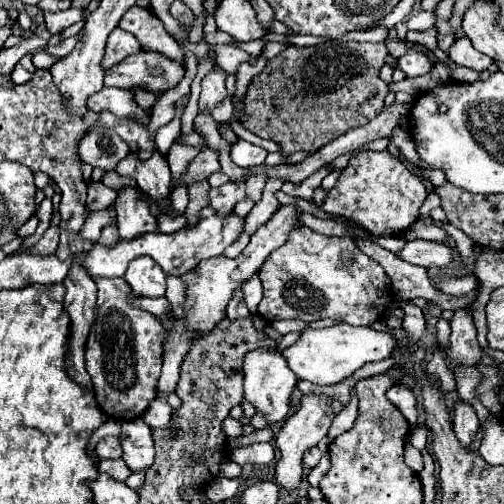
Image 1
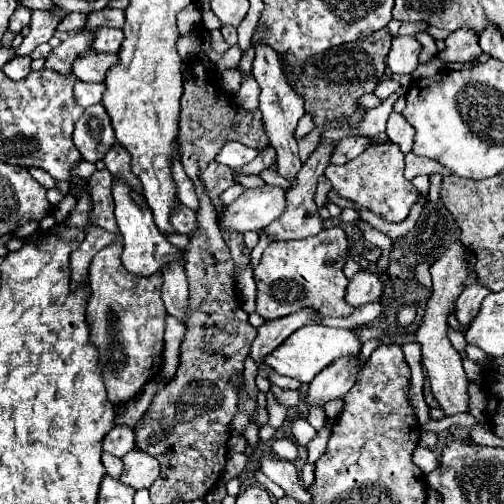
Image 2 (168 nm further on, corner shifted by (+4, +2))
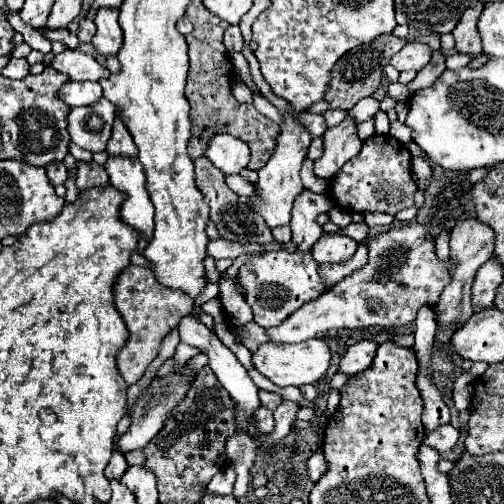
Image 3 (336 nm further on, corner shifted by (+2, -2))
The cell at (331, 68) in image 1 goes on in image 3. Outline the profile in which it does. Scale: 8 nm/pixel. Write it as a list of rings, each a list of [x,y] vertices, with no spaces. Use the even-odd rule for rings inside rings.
[[[382,34],[374,42],[362,44],[350,52],[346,52],[332,68],[332,78],[330,78],[328,90],[324,92],[324,100],[330,104],[330,108],[352,108],[360,98],[372,96],[382,84],[384,66],[388,64],[392,54],[396,54],[404,44],[406,44],[406,40],[396,38],[394,34]]]

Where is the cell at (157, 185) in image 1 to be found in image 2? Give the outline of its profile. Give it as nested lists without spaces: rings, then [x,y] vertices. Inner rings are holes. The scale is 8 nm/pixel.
[[[178,204],[178,210],[172,216],[172,226],[180,232],[180,234],[188,234],[192,236],[192,232],[196,232],[196,212]]]

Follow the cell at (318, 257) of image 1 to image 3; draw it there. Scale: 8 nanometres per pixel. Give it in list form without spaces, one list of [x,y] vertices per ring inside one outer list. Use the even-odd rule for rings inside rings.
[[[266,252],[264,256],[248,260],[238,272],[240,284],[246,288],[246,302],[254,312],[254,322],[262,328],[278,326],[304,302],[322,296],[328,286],[320,276],[320,264],[312,258],[312,252]]]

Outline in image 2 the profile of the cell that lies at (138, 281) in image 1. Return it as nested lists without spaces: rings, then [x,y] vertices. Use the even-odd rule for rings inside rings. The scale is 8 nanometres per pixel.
[[[116,180],[112,186],[112,196],[114,196],[114,204],[116,204],[116,224],[118,230],[124,238],[124,252],[122,252],[122,264],[128,272],[138,274],[138,276],[150,276],[154,272],[158,272],[168,260],[176,260],[176,256],[180,256],[180,260],[184,260],[184,252],[176,246],[172,246],[156,228],[154,220],[152,220],[152,212],[146,206],[146,200],[142,198],[140,192],[136,192],[134,188],[128,190],[128,184],[124,184],[122,180]]]

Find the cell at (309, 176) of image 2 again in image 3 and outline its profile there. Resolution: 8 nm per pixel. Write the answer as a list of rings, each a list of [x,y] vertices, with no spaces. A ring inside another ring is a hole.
[[[348,116],[338,126],[332,126],[322,136],[324,152],[318,160],[314,160],[314,174],[316,176],[334,176],[350,158],[354,158],[360,148],[362,140],[356,134],[356,124]]]

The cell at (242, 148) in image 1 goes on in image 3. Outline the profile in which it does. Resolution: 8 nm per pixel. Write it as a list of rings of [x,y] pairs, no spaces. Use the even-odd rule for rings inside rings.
[[[218,134],[210,140],[206,158],[224,174],[240,174],[250,162],[250,148],[230,134]]]

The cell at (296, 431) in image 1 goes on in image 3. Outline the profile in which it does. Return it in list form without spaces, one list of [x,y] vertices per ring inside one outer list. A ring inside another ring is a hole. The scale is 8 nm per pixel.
[[[360,340],[360,342],[352,344],[346,350],[346,354],[342,356],[340,366],[338,366],[338,372],[340,374],[346,374],[348,378],[352,378],[352,376],[368,370],[372,366],[376,348],[378,348],[378,344],[372,342],[372,340]]]

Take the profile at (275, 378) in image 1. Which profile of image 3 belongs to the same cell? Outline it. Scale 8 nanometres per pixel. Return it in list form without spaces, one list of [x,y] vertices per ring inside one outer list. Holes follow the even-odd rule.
[[[420,224],[396,226],[368,242],[370,260],[364,268],[342,278],[330,292],[318,300],[310,300],[292,312],[280,326],[268,328],[270,342],[304,342],[310,338],[326,338],[338,330],[380,326],[404,326],[416,320],[416,310],[426,304],[434,306],[442,288],[450,282],[450,260],[440,262],[434,254],[434,240]]]

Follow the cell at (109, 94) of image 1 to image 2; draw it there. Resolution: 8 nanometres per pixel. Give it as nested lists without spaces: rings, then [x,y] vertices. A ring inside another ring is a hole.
[[[76,82],[74,84],[74,98],[82,108],[88,108],[92,104],[100,102],[100,96],[104,94],[104,84],[88,84],[88,82]]]

